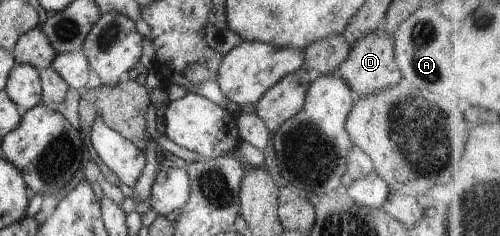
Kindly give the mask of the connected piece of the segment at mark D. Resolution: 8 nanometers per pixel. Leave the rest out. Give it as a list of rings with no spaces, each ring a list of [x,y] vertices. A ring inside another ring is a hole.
[[[382,29],[363,35],[350,46],[349,57],[339,65],[337,74],[343,77],[347,81],[347,85],[360,97],[385,91],[389,87],[395,87],[404,82],[394,56],[394,37],[389,37]]]

